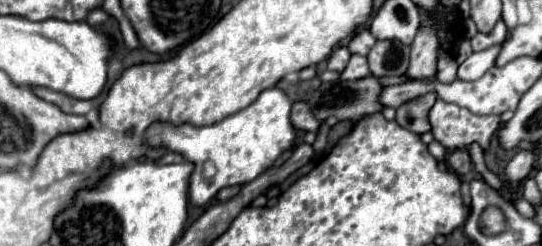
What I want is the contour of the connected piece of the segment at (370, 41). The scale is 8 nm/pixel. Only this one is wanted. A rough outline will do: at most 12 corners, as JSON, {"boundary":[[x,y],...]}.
{"boundary":[[362,29],[348,43],[350,53],[366,55],[376,37]]}

